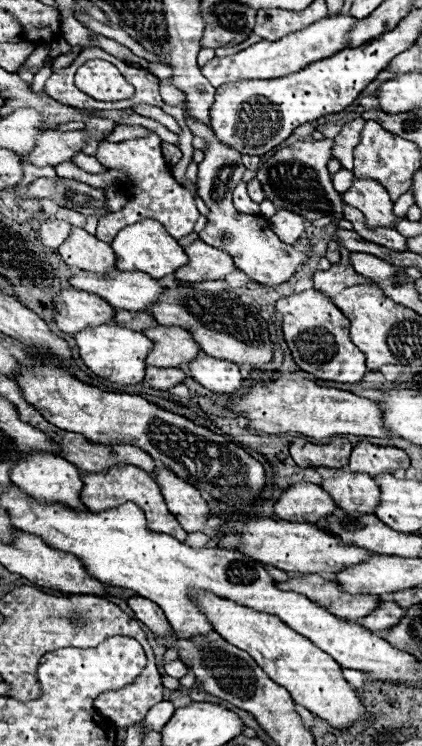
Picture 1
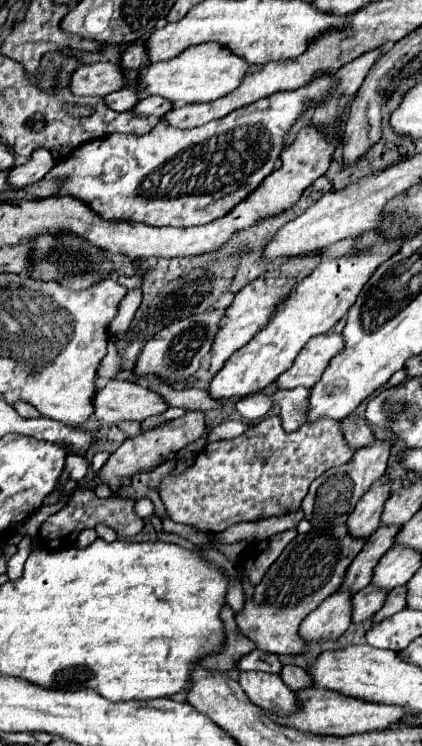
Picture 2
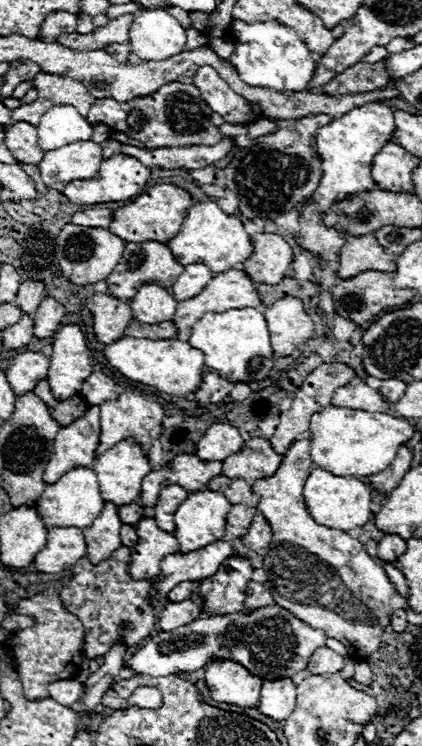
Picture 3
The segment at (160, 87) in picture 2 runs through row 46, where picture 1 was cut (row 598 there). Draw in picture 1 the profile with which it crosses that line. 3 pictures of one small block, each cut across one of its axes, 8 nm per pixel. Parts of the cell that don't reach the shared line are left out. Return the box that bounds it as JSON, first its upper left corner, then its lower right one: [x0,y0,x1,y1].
[190,590,366,730]

